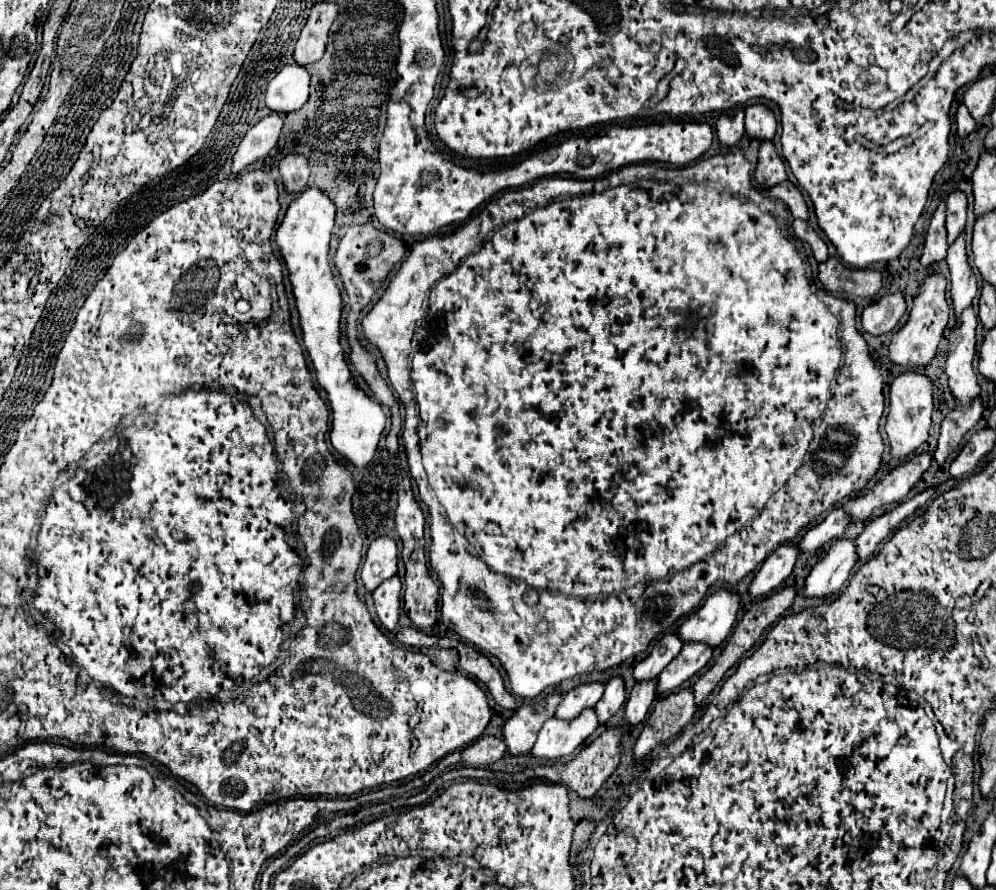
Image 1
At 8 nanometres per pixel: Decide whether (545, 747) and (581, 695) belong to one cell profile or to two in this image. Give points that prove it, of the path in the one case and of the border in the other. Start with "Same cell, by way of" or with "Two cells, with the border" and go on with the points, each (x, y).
Two cells, with the border (555, 716), (560, 718), (560, 720), (572, 721), (582, 710), (594, 707)

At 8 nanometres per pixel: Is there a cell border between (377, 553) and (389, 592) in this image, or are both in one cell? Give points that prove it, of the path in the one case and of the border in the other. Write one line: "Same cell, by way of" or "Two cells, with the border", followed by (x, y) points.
Two cells, with the border (371, 593), (380, 584), (382, 584), (382, 582), (385, 582), (388, 578), (391, 578), (392, 576), (399, 574)

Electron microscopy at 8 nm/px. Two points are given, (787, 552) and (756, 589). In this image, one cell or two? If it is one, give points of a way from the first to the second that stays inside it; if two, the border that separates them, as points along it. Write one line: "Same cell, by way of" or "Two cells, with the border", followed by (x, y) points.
Same cell, by way of (786, 568), (764, 583)

